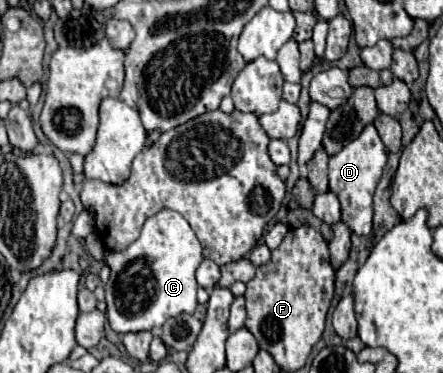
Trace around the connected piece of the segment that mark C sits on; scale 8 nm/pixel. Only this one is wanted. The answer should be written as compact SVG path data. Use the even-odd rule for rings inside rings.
M163 209L157 215L149 217L143 225L143 231L137 241L133 241L123 251L111 251L105 249L103 253L105 263L111 269L111 279L107 281L107 319L117 333L129 333L129 331L145 331L153 327L161 327L167 317L177 317L179 313L193 313L197 307L197 281L195 281L195 269L203 261L203 247L191 229L191 225L171 209Z

